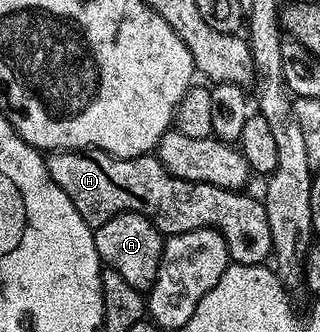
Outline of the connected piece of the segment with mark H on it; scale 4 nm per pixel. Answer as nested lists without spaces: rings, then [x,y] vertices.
[[[65,149],[47,152],[44,155],[44,164],[58,189],[62,189],[62,193],[66,193],[70,201],[74,201],[74,209],[78,209],[82,221],[86,221],[86,225],[93,229],[110,221],[110,217],[118,213],[133,211],[146,216],[160,230],[161,235],[167,237],[205,226],[204,214],[224,215],[224,220],[218,223],[218,230],[224,236],[228,257],[232,263],[245,263],[247,267],[254,267],[263,264],[273,254],[267,209],[259,198],[244,195],[248,193],[240,191],[227,191],[209,183],[195,183],[182,177],[174,177],[160,164],[155,154],[139,155],[133,159],[117,159],[114,155],[107,155],[104,151],[95,149]]]

